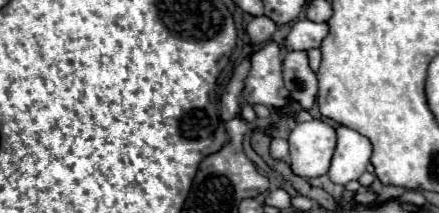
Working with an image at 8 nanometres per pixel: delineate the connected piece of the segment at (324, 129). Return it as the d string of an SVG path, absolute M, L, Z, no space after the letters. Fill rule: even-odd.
M311 119L295 125L289 133L293 173L307 179L325 175L335 151L335 141L337 133L325 121Z

